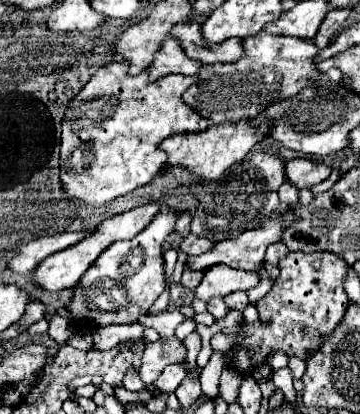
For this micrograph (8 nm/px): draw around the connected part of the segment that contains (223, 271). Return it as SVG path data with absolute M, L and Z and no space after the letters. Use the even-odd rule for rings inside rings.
M213 265L207 269L201 285L195 289L195 299L209 303L213 297L225 297L235 291L249 291L251 287L257 287L259 281L261 279L257 273Z

